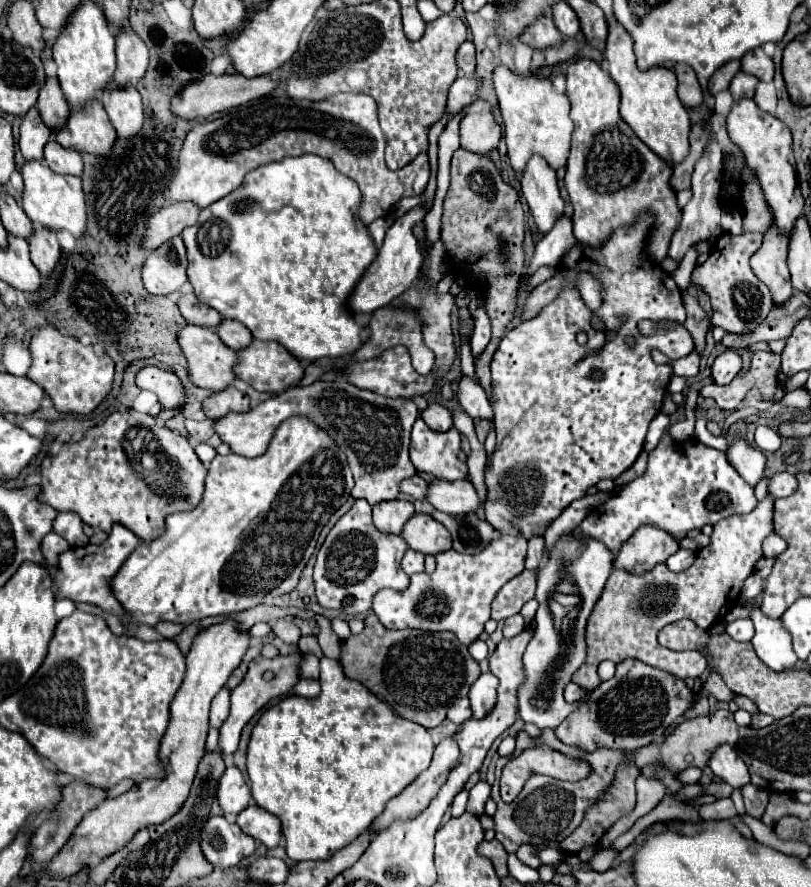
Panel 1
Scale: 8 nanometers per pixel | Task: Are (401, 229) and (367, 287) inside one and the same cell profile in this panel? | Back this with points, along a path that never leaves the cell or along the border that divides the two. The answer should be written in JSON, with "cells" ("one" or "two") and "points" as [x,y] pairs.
{"cells":"one","points":[[387,260]]}

